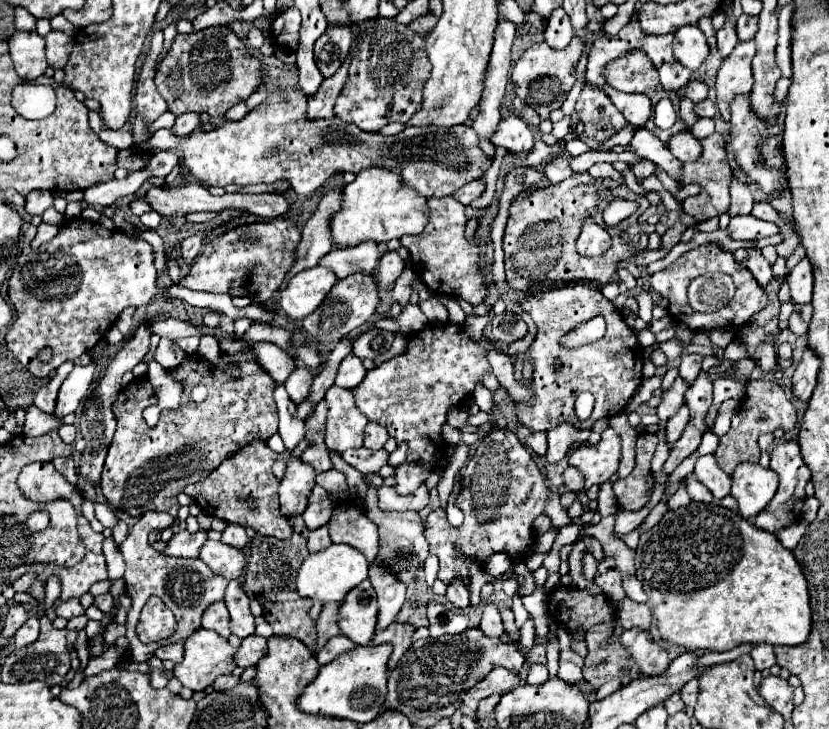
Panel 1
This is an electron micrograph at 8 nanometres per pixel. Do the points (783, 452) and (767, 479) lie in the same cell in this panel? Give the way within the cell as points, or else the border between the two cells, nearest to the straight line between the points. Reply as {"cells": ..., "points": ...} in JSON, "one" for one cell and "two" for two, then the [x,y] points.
{"cells":"two","points":[[753,520],[768,506],[768,503],[770,503],[770,501],[774,498],[774,495],[776,494],[776,491],[779,487],[778,474],[769,468]]}

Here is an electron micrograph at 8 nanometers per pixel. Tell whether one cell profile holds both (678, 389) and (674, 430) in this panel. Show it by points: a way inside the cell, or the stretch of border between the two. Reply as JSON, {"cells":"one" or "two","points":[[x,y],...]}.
{"cells":"two","points":[[665,428],[666,423],[668,423],[668,419],[670,419],[670,417],[673,417],[679,411],[679,408],[682,408],[685,404]]}

